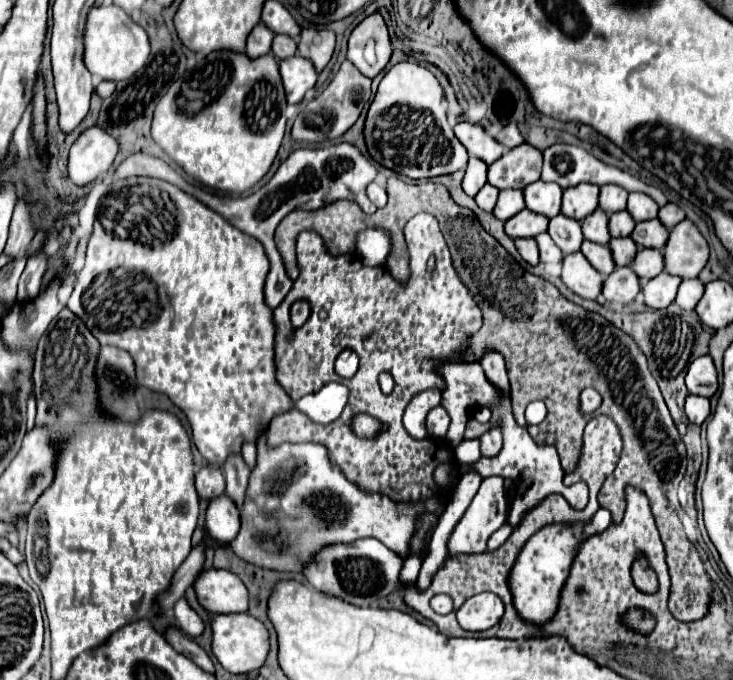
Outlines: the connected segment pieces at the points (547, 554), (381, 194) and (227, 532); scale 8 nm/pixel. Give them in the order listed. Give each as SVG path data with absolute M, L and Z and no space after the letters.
M599 508L589 522L583 524L547 524L537 530L521 548L519 558L513 564L509 574L509 590L513 596L513 606L527 624L545 626L557 614L561 590L569 578L569 570L573 560L579 554L581 544L595 534L601 534L611 526L611 514L605 508Z
M371 182L371 184L367 186L367 196L369 196L369 200L371 200L377 208L383 208L383 206L387 204L387 192L385 192L385 188L377 186L375 182Z
M227 494L217 496L209 502L205 526L207 534L219 542L229 542L239 532L239 510Z

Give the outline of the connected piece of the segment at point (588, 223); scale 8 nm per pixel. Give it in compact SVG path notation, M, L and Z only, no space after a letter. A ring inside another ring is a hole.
M597 208L591 216L587 216L583 220L583 236L585 236L585 240L597 242L597 244L609 244L611 234L609 234L607 224L609 224L607 214L601 208Z

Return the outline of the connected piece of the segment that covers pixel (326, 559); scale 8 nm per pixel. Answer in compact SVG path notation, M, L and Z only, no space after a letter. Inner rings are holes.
M367 538L367 540L357 540L355 544L327 546L325 550L319 552L315 562L311 562L305 568L305 578L317 592L335 596L339 600L347 600L353 606L373 606L391 592L413 586L413 582L409 584L401 582L399 578L401 568L403 560L395 556L395 552L391 552L379 540Z

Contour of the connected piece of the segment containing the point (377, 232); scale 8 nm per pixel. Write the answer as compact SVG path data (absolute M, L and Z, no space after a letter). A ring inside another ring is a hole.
M373 226L367 230L361 230L357 234L357 246L355 252L359 254L359 260L363 260L363 264L367 266L379 266L383 268L387 264L389 252L391 252L391 234L385 228Z

